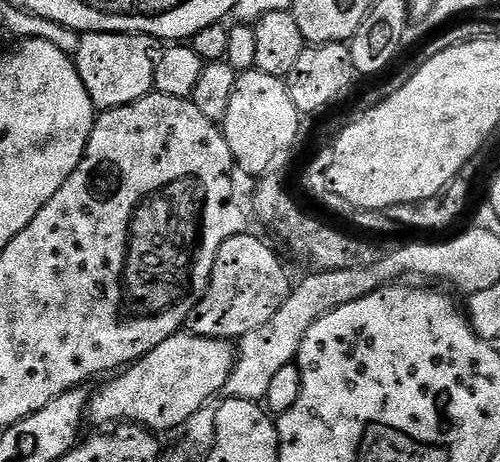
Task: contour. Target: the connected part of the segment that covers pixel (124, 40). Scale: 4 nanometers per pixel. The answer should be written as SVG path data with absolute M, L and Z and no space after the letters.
M89 31L80 36L74 62L93 107L100 111L109 111L112 107L138 101L153 90L157 58L158 43L151 35Z

